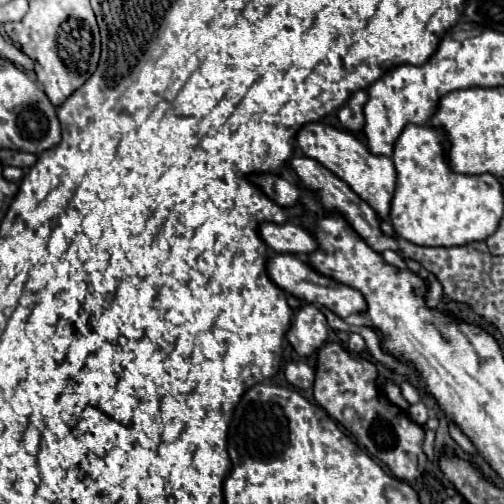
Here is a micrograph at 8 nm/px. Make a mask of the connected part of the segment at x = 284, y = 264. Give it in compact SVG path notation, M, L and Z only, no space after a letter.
M274 254L268 262L268 274L270 274L272 282L276 286L280 286L282 290L294 294L296 298L300 298L304 302L318 302L318 304L326 306L328 310L332 310L340 318L346 318L350 314L360 314L366 310L366 300L364 300L360 290L346 286L346 284L340 284L340 282L320 274L306 260L294 256L294 254Z

